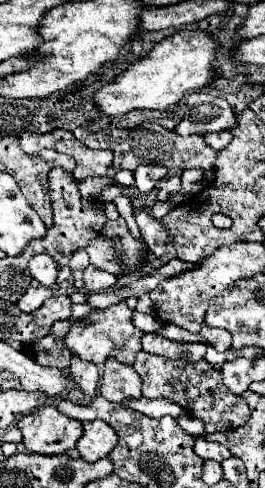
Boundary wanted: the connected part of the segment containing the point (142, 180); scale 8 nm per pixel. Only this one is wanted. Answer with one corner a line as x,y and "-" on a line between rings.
138,166
134,172
136,188
140,190
140,194
150,194
156,182
162,180
166,174
168,174
168,168
164,166

